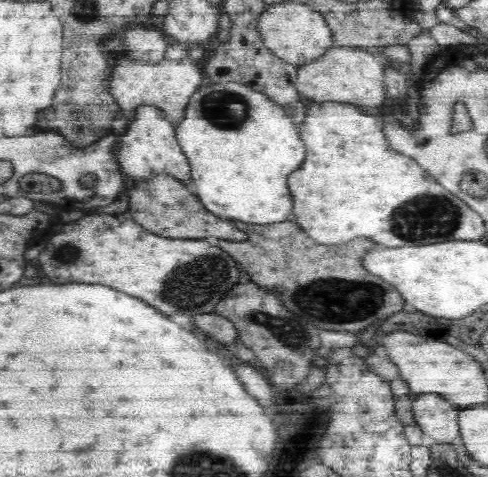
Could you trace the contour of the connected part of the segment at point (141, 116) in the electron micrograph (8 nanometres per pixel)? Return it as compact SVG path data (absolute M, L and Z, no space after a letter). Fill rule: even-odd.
M137 105L132 112L126 132L118 137L117 163L127 178L145 176L146 173L170 172L178 180L188 183L191 180L189 160L177 141L175 123L168 120L163 110L155 105Z

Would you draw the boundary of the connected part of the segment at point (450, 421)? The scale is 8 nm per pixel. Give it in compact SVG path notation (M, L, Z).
M436 392L420 393L412 403L415 422L420 426L423 434L435 439L438 443L459 441L460 411L461 408Z

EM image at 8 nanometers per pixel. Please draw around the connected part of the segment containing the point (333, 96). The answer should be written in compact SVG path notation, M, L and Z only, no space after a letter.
M332 44L316 59L297 67L296 88L304 101L332 100L366 108L381 107L386 88L382 72L383 59L366 48Z

